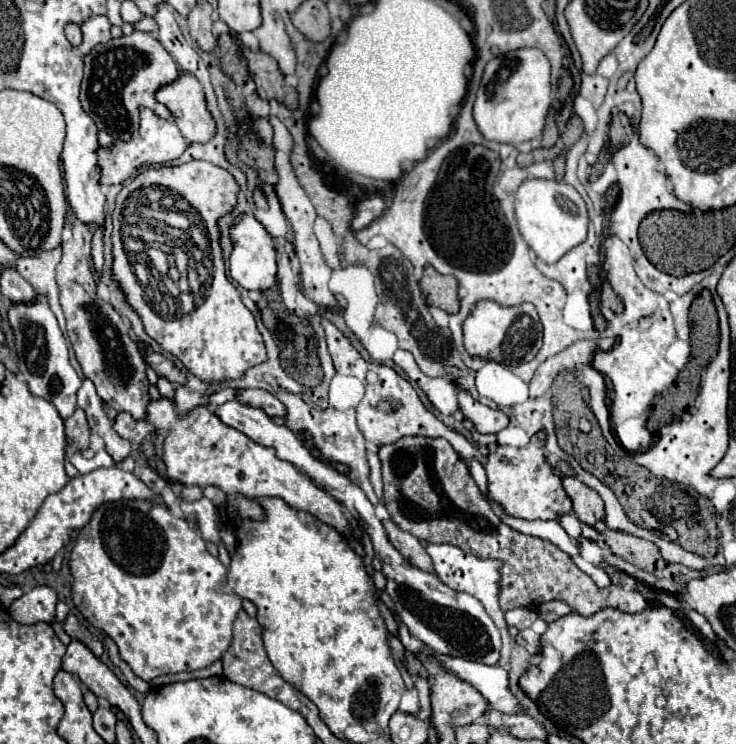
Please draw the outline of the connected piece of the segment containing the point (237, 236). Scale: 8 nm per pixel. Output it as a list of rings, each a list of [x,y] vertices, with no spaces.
[[[241,214],[239,222],[229,228],[229,238],[233,242],[233,250],[229,256],[229,272],[231,278],[243,286],[245,290],[267,290],[275,284],[277,264],[275,264],[275,244],[271,234],[265,230],[261,222],[257,222],[251,214]]]

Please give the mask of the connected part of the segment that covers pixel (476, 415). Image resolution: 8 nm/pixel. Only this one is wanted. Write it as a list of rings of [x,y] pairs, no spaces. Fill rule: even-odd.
[[[461,390],[459,392],[459,410],[467,420],[473,422],[475,430],[479,434],[497,434],[509,424],[509,418],[501,410],[493,410],[475,398],[471,398],[469,392]]]

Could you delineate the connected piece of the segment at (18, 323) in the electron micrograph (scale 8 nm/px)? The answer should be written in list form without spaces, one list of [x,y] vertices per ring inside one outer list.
[[[39,296],[33,304],[11,304],[9,324],[15,330],[15,350],[19,354],[19,370],[25,382],[29,384],[31,394],[49,400],[57,408],[59,416],[67,420],[77,406],[77,390],[81,386],[81,378],[69,364],[67,344],[59,330],[57,318],[53,316],[47,304],[47,298]]]

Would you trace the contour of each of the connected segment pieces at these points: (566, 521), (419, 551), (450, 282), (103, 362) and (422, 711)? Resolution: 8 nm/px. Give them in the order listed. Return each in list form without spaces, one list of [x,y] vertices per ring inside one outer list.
[[[567,514],[567,516],[559,516],[559,520],[557,520],[561,526],[563,526],[563,530],[573,538],[573,540],[577,540],[579,536],[581,536],[581,530],[579,530],[579,526],[581,526],[581,522],[577,520],[577,516],[575,514]]]
[[[391,520],[383,522],[385,524],[385,530],[387,530],[387,536],[391,540],[391,544],[419,570],[425,570],[425,572],[431,572],[433,574],[433,564],[431,564],[431,558],[427,556],[425,548],[421,546],[421,542],[411,536],[409,532],[401,530],[397,524],[393,524]]]
[[[425,268],[421,290],[429,306],[437,306],[447,314],[459,312],[459,298],[457,298],[457,280],[453,276],[443,276],[435,268]]]
[[[77,222],[73,226],[73,240],[63,242],[63,258],[57,266],[57,284],[59,284],[59,294],[61,294],[61,306],[65,312],[65,320],[67,320],[67,334],[69,340],[73,344],[75,356],[83,368],[83,374],[95,382],[97,394],[103,398],[105,404],[109,404],[111,408],[115,408],[117,412],[129,412],[135,420],[145,420],[147,418],[147,404],[151,402],[149,398],[149,380],[147,380],[147,362],[143,358],[143,354],[137,348],[135,338],[131,336],[131,324],[109,304],[105,302],[99,294],[97,294],[97,286],[95,286],[95,276],[89,264],[91,258],[91,230]]]
[[[413,678],[413,682],[419,694],[419,716],[431,720],[431,684],[425,678]]]

